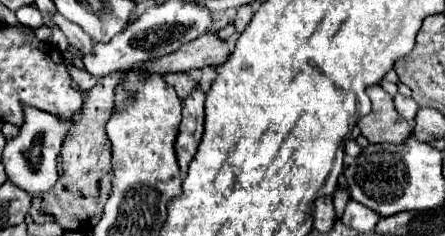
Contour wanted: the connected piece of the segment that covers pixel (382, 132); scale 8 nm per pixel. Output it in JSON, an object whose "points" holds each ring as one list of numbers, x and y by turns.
{"points":[[368,87,372,111,358,121,362,135,370,143,402,143,412,135,412,125,394,109,394,99,380,87]]}

